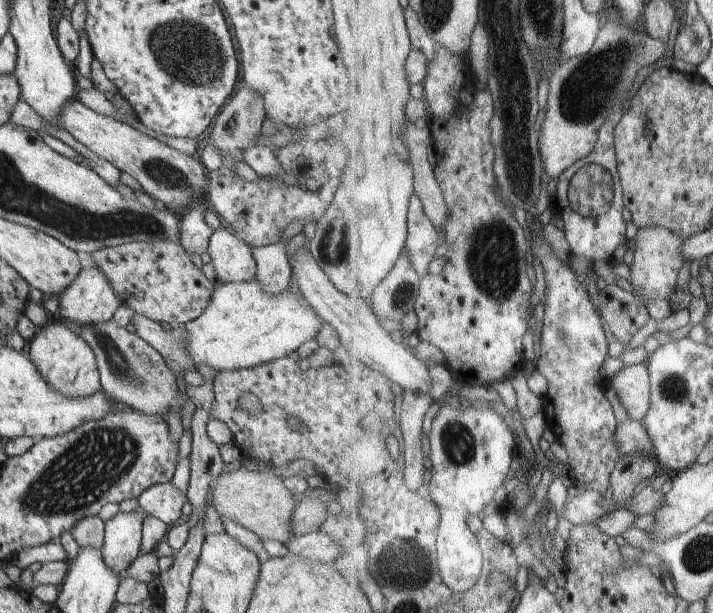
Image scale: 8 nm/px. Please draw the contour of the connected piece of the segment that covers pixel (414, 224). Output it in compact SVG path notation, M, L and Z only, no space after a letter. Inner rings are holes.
M418 193L412 201L409 216L409 241L407 250L416 266L416 270L425 277L430 274L430 264L436 260L440 244L440 229L427 213L424 201Z

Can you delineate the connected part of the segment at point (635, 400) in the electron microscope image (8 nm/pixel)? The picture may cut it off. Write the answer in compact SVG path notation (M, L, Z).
M647 362L624 366L614 375L608 386L616 391L616 396L626 408L629 418L633 421L642 421L652 408L652 374Z

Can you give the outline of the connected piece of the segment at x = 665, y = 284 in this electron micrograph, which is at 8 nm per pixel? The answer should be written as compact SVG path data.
M663 226L641 229L638 232L636 257L632 265L632 283L637 292L646 298L669 299L672 296L672 292L678 288L678 280L686 263L682 254L686 240L686 237L674 234Z

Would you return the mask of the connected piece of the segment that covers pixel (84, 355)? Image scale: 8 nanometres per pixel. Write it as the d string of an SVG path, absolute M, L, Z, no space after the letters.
M51 317L30 341L30 360L36 370L52 386L52 390L64 394L69 399L92 396L101 390L100 372L92 347L60 320Z

